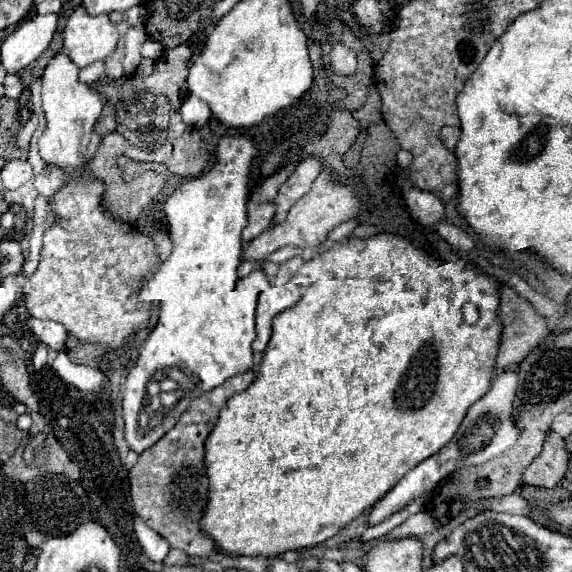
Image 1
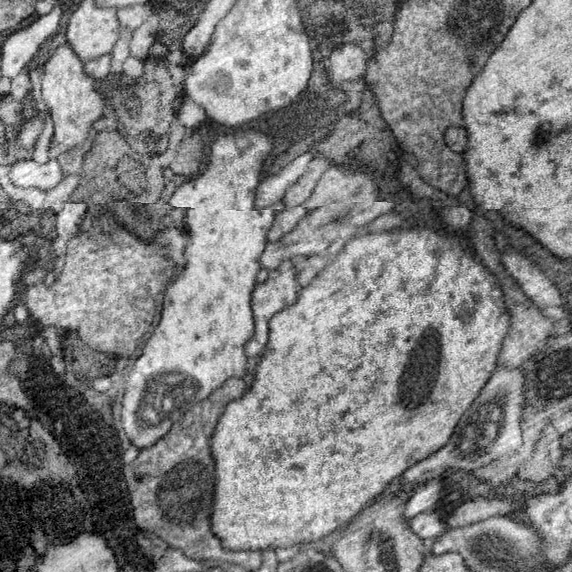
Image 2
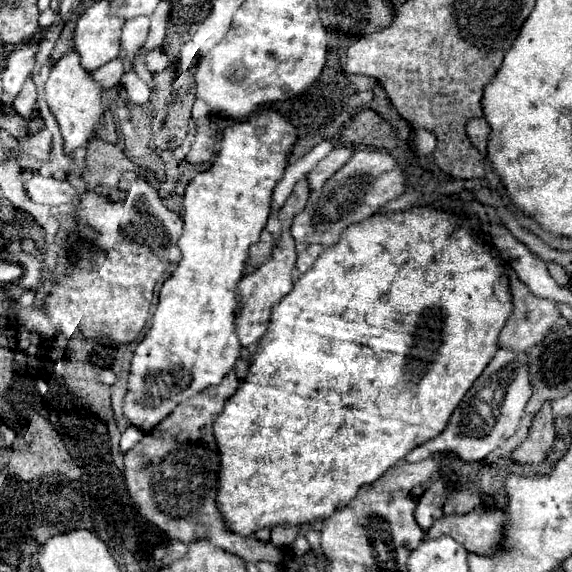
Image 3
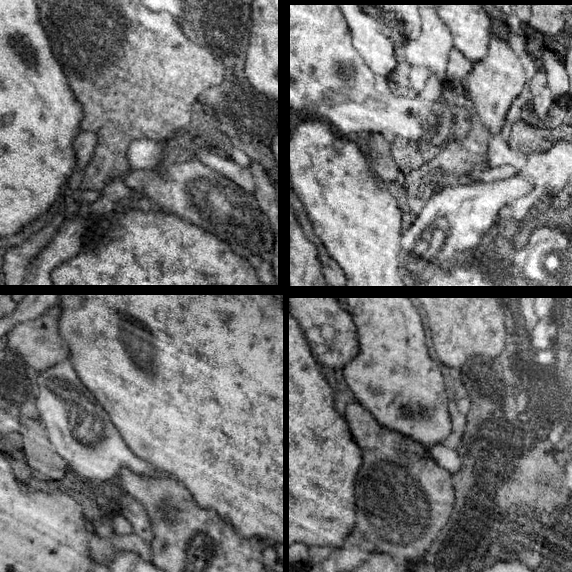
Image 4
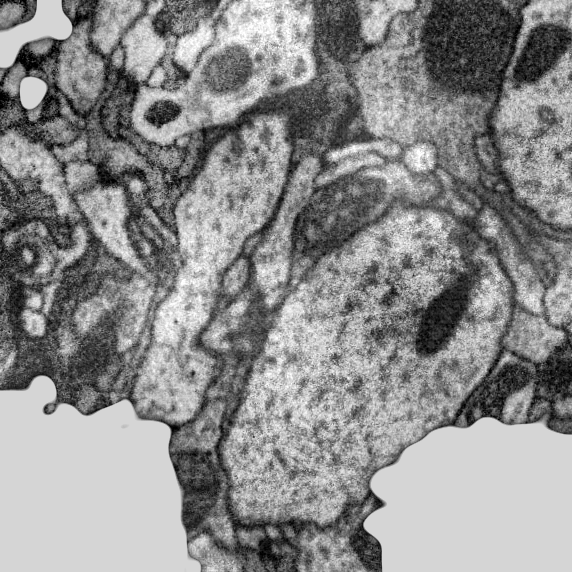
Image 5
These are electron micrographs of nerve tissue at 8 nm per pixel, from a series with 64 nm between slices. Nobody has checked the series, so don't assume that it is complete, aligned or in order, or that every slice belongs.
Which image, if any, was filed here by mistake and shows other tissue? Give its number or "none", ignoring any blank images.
none

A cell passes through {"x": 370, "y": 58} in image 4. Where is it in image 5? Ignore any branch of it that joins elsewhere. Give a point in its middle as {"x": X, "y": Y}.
{"x": 188, "y": 48}

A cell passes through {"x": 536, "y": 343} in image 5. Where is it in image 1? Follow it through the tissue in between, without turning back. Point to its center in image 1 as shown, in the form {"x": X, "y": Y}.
{"x": 525, "y": 329}

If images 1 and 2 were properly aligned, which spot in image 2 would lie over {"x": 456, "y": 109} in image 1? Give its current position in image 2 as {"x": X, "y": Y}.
{"x": 459, "y": 108}

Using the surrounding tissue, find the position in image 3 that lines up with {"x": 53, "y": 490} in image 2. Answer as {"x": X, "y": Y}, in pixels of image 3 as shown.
{"x": 50, "y": 478}

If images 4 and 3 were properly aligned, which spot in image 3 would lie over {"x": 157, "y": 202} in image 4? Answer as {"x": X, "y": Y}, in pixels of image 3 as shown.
{"x": 412, "y": 192}

